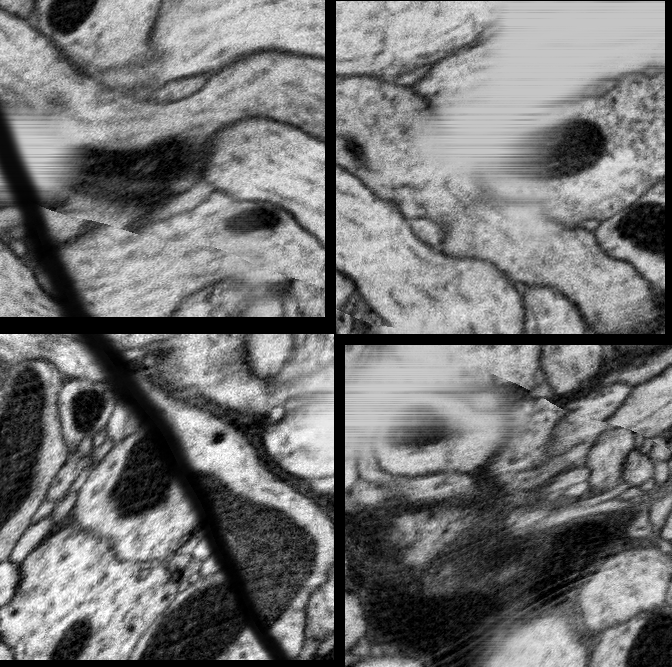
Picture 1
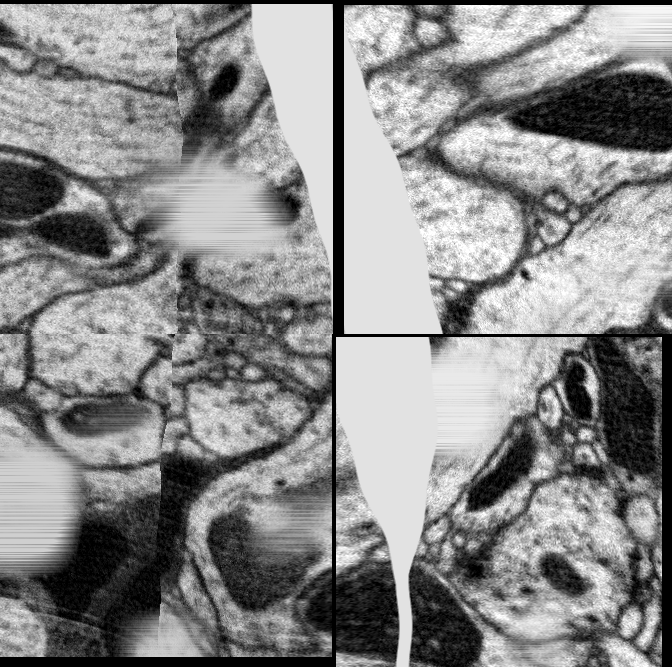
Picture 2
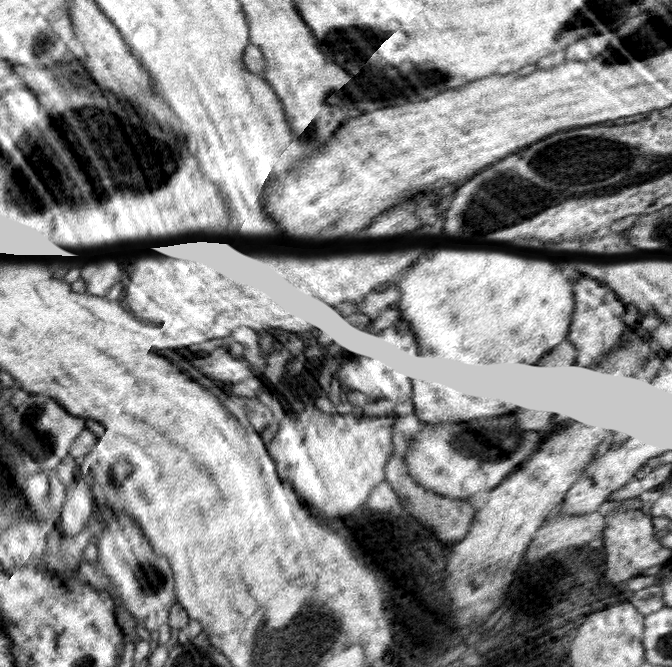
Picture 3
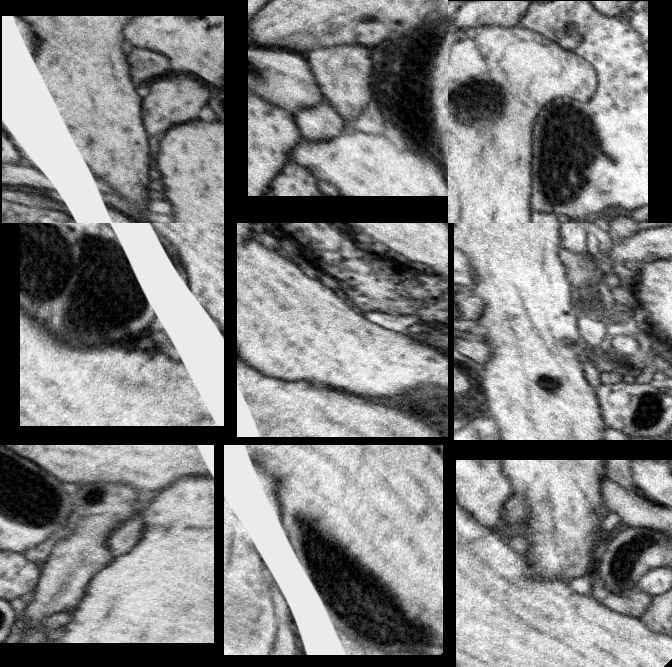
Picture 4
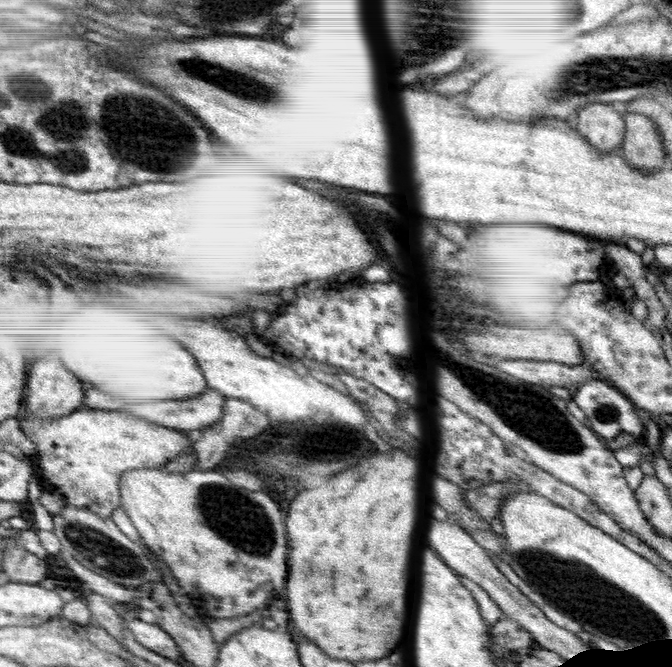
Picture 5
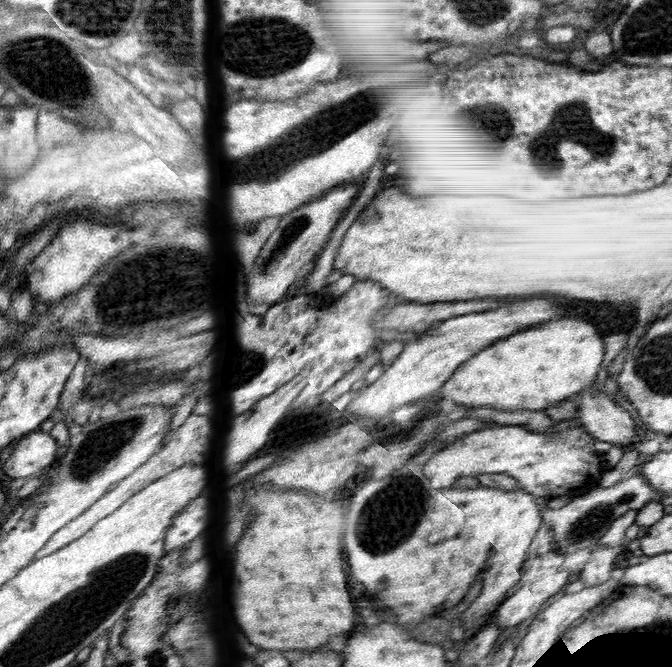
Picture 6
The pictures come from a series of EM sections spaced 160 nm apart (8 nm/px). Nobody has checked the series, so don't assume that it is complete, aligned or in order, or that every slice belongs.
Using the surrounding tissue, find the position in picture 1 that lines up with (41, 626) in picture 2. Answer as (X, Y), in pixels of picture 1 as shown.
(581, 590)

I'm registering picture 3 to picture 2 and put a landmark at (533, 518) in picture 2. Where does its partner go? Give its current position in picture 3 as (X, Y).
(99, 620)

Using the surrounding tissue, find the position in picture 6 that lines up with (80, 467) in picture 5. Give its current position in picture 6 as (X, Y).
(575, 464)

